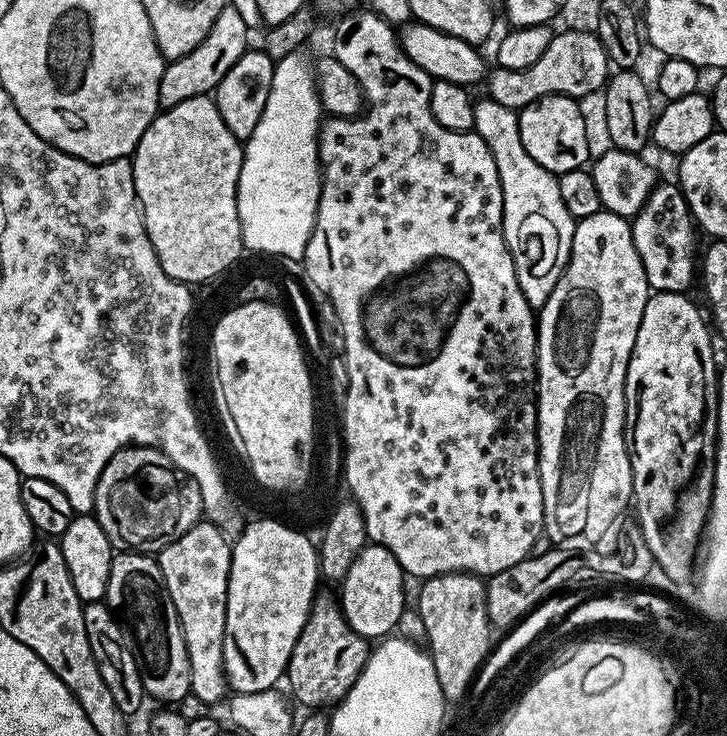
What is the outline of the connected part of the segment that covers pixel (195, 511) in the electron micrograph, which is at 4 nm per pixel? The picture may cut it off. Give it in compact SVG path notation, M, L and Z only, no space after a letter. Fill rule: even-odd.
M138 444L118 450L102 470L92 503L96 521L120 550L159 554L205 515L198 482L185 476L159 448Z

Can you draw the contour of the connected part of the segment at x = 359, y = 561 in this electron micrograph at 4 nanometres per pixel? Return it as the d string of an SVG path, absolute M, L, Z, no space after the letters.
M366 543L354 558L349 572L345 574L338 588L338 603L342 609L343 623L365 638L387 637L395 629L398 618L406 607L404 580L406 581L406 574L402 566L398 566L398 558L394 558L390 550L386 550L381 544Z

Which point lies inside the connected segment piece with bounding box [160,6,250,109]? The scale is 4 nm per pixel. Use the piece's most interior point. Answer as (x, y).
(196, 74)

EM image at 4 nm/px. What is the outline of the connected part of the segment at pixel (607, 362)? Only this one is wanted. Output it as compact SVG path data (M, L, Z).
M601 210L577 220L568 264L550 298L538 309L536 326L536 446L540 454L543 535L549 536L553 545L573 550L596 546L625 515L624 507L632 504L632 471L624 440L624 387L649 295L642 258L634 250L629 217Z

